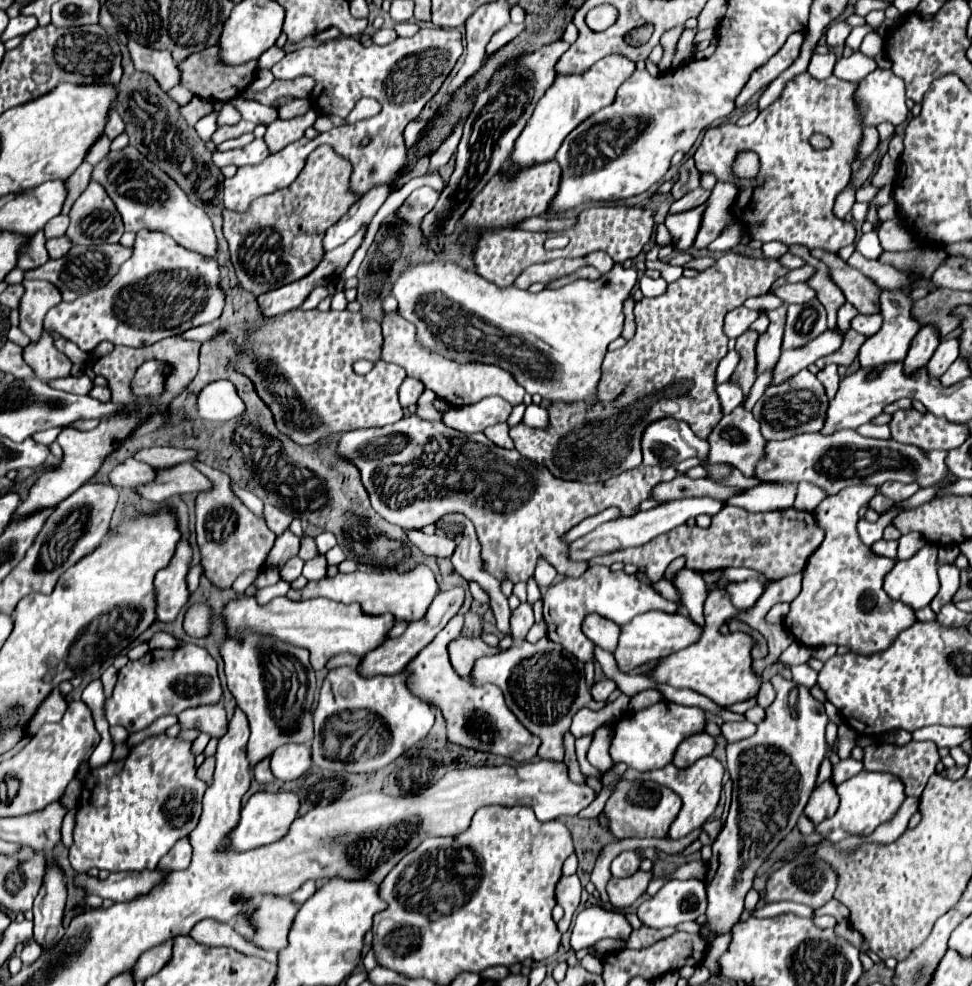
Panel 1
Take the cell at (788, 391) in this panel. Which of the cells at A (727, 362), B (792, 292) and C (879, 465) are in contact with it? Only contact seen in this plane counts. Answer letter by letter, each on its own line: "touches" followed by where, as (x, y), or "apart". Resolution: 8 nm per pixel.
A: apart
B: apart
C: touches (794, 435)

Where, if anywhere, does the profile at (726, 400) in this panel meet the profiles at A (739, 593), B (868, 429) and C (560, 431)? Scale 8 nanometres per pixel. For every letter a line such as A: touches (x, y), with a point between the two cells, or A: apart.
A: apart
B: apart
C: touches (718, 400)

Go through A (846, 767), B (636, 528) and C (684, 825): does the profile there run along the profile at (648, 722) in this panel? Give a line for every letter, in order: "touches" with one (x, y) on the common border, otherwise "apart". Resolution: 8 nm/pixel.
A: apart
B: apart
C: touches (649, 770)

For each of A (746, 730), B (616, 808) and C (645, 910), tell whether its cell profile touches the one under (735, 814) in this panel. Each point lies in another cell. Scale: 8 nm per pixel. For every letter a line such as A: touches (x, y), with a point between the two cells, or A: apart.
A: touches (744, 738)
B: apart
C: touches (706, 896)

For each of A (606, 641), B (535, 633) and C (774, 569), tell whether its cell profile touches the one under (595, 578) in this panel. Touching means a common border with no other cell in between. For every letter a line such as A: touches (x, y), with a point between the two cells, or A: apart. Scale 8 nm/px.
A: touches (598, 614)
B: touches (546, 627)
C: touches (599, 565)

